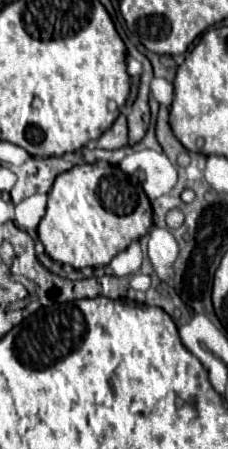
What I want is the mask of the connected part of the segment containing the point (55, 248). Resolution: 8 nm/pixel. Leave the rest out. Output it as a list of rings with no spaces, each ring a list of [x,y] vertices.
[[[77,165],[61,173],[51,191],[47,213],[39,223],[45,253],[73,269],[107,265],[119,251],[143,237],[151,221],[151,205],[143,189],[115,165]]]

